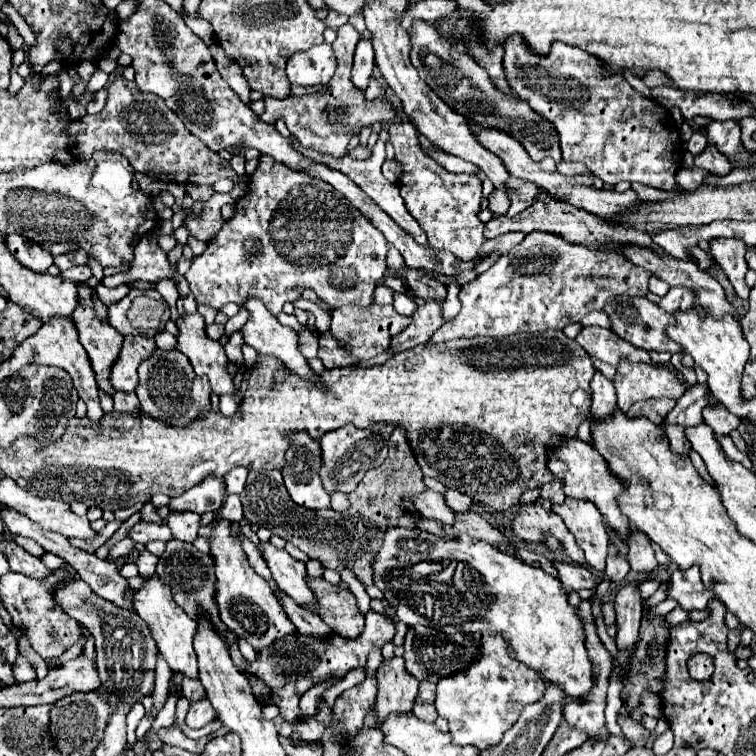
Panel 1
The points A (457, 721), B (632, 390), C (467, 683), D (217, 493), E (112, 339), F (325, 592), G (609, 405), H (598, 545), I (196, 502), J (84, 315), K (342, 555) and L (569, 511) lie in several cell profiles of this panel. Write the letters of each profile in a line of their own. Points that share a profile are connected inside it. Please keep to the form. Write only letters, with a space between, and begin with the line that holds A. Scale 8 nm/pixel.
A C
B
D I
E J
F
G
H L
K

